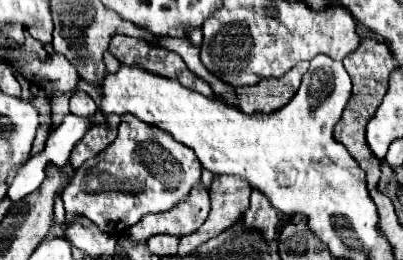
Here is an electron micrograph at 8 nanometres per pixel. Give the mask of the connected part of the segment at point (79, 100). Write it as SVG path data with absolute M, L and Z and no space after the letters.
M75 90L71 96L71 112L75 116L89 116L97 110L97 104L93 102L93 98L87 92Z

